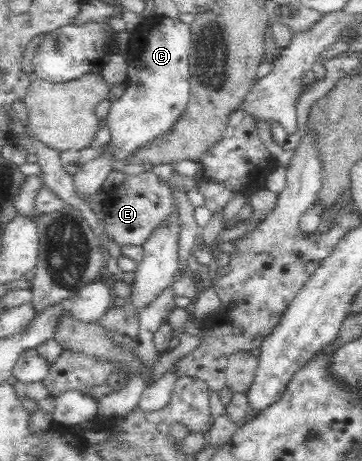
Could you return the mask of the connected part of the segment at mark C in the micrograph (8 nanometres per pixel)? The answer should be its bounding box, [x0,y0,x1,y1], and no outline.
[60,17,191,175]

